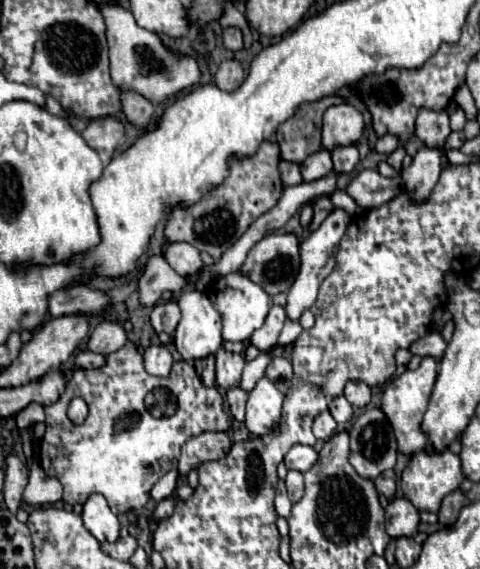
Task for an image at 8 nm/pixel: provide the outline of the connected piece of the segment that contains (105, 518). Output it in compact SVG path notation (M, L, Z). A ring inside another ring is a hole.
M90 495L88 501L84 503L82 511L82 521L84 527L100 541L116 541L120 537L120 521L118 517L110 511L106 499L102 495Z

